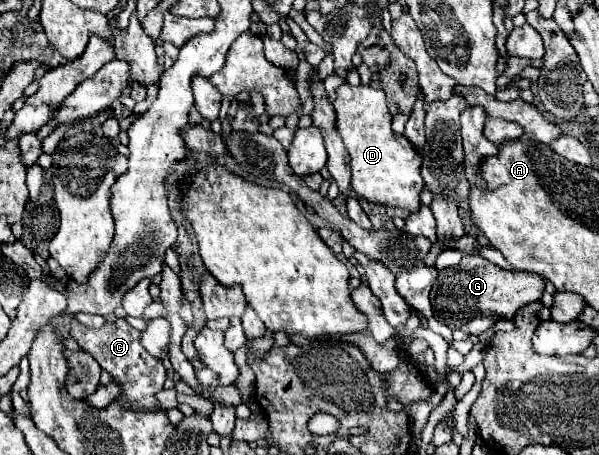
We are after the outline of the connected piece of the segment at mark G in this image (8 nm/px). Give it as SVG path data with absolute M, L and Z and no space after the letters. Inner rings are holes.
M463 254L457 266L443 268L431 288L431 306L443 324L467 334L483 334L497 320L511 320L515 312L531 302L541 300L545 292L543 276L531 272L513 272L495 266L479 254Z

